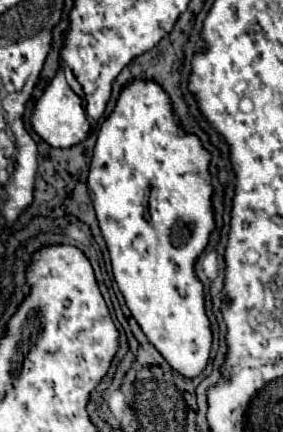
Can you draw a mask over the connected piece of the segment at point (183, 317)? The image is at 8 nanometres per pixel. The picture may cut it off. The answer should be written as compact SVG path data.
M132 80L122 86L114 110L100 126L88 172L94 210L110 250L114 280L124 294L126 306L146 338L184 378L200 376L210 362L212 350L212 326L204 310L204 286L194 270L216 226L210 160L212 154L196 134L180 134L172 98L162 84L156 80Z

